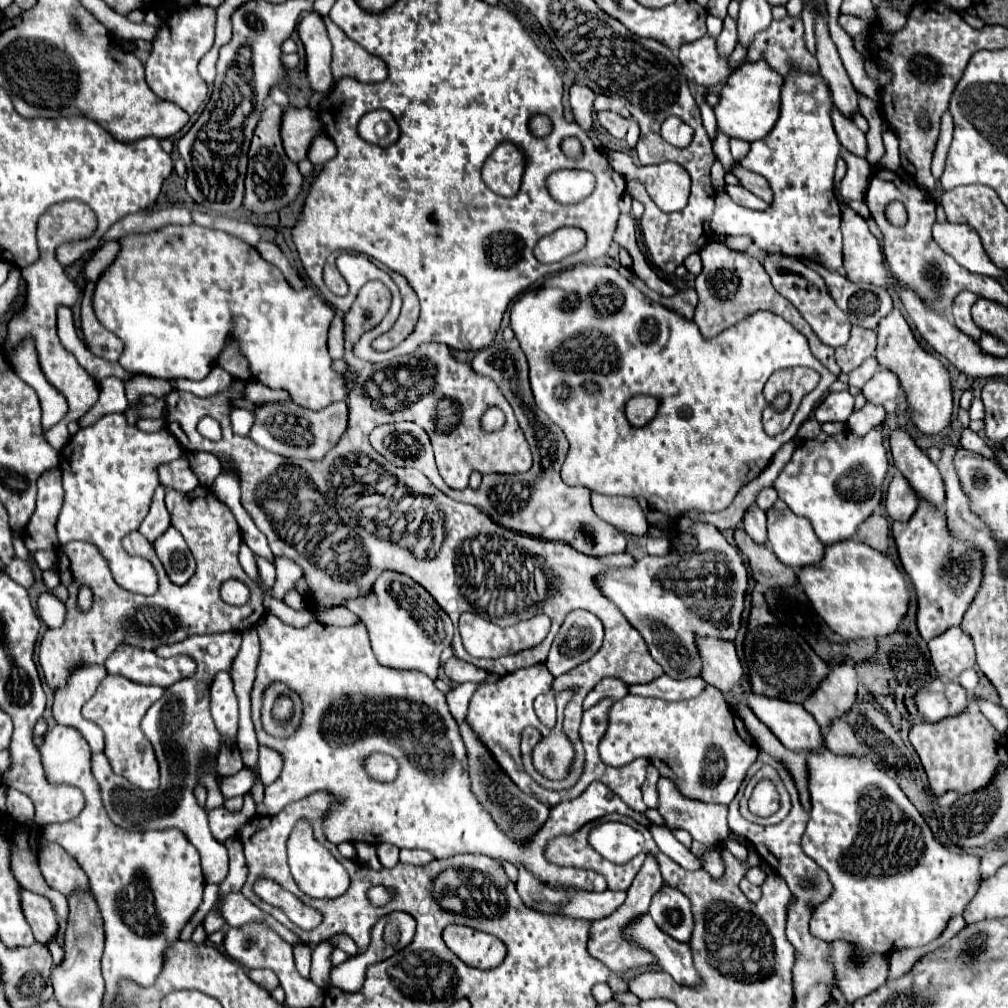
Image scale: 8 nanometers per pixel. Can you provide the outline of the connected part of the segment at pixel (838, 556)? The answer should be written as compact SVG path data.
M857 539L829 545L819 565L809 565L799 571L799 583L817 615L847 641L887 637L897 631L909 611L909 589L903 571L885 553Z

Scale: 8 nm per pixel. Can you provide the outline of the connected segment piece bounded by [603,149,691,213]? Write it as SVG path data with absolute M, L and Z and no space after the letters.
M603 149L603 155L611 163L611 167L623 175L625 179L637 179L647 189L653 203L665 211L681 211L689 199L689 173L675 163L659 163L659 165L637 166L629 155L615 153Z

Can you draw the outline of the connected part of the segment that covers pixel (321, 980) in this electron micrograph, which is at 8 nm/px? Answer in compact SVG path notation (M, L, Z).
M323 941L313 949L313 965L311 965L311 981L319 988L325 989L330 985L331 953L335 945L331 941Z

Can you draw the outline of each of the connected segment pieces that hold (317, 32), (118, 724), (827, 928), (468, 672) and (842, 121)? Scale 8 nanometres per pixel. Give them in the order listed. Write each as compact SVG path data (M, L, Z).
M309 13L301 19L299 37L307 51L307 77L313 91L329 91L333 87L331 77L331 41L323 25L321 15Z
M107 675L97 693L83 705L83 717L95 721L105 733L105 755L113 767L115 775L125 777L129 783L143 791L153 791L159 787L159 765L151 743L141 731L141 719L147 709L163 697L165 687L141 685L119 675Z
M819 751L819 753L811 753L809 755L809 791L811 791L811 819L807 823L807 829L801 837L801 849L807 857L811 857L831 879L833 883L833 893L829 897L829 901L819 905L819 911L813 913L811 917L811 933L823 941L835 941L835 939L845 939L849 943L853 943L857 947L855 959L857 961L865 961L871 953L883 953L883 955L891 955L891 949L899 949L899 947L921 947L927 945L929 941L933 941L935 937L941 935L941 931L945 929L947 921L951 919L951 915L961 915L967 907L967 903L971 901L971 897L977 893L979 889L979 859L973 855L959 855L959 853L951 853L947 847L943 847L939 841L935 841L929 825L925 823L925 819L921 817L921 813L915 809L915 805L907 799L907 795L901 791L901 787L885 773L881 771L875 763L871 763L865 757L841 757L841 755L833 755L831 751Z
M451 657L445 665L445 675L455 683L481 683L489 677L485 669L479 669L467 661L459 661L457 657Z
M833 109L833 125L835 125L835 133L841 141L841 145L857 155L857 157L865 157L867 155L867 141L865 141L865 133L851 123L849 119L845 119L837 109Z

